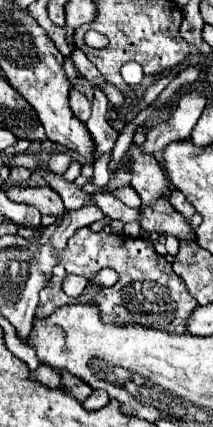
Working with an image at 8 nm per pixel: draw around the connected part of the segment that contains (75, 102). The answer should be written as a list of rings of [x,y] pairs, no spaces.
[[[72,89],[70,91],[70,109],[82,123],[86,123],[90,117],[90,111],[92,111],[92,103],[88,101],[88,97],[84,93],[80,93],[78,89]]]

